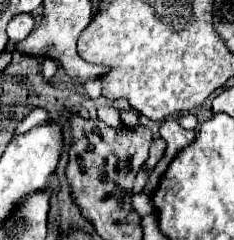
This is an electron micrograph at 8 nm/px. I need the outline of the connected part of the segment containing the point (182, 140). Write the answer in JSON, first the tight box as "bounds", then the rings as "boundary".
{"bounds":[144,119,196,193],"boundary":[[[166,119],[164,123],[162,123],[160,133],[162,133],[162,139],[168,143],[168,147],[166,147],[164,157],[157,163],[154,173],[150,173],[150,181],[148,181],[146,189],[144,189],[144,193],[150,193],[150,191],[154,189],[154,185],[156,185],[158,179],[162,177],[162,173],[168,169],[170,161],[172,161],[184,147],[188,147],[188,145],[194,141],[194,137],[196,137],[196,131],[188,131],[188,129],[180,127],[180,123],[178,123],[176,119]]]}

